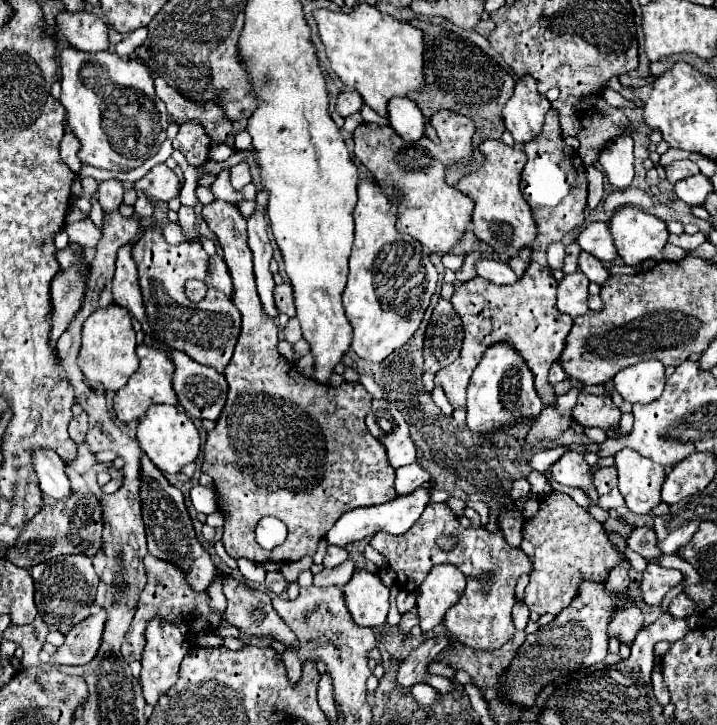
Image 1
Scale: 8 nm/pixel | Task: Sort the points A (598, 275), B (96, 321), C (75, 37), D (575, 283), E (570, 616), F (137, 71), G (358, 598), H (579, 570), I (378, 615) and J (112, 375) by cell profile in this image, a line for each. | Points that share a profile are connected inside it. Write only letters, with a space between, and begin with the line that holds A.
A
B J
C
D
E
F
G I
H

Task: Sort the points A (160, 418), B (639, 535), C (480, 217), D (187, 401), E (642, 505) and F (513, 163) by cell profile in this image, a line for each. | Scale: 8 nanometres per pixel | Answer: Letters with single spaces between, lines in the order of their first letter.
A
B
C F
D
E

